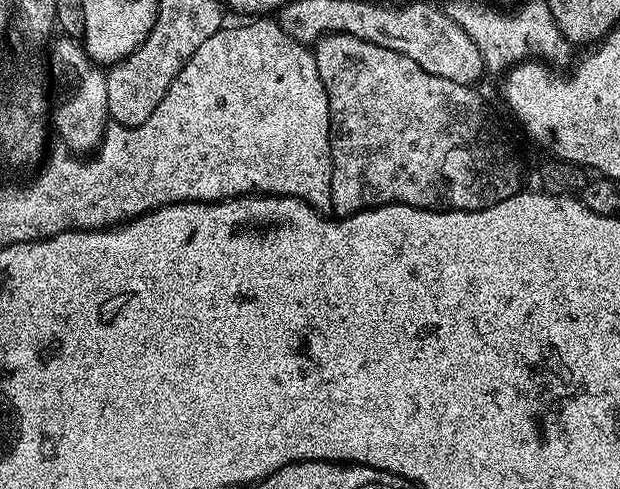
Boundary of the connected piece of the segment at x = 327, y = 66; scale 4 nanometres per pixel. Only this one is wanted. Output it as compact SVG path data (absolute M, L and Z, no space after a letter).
M331 32L322 36L314 45L314 55L318 66L318 78L322 78L328 113L330 114L330 150L332 151L332 212L337 217L352 216L355 212L364 212L368 208L381 208L384 204L405 204L415 208L431 208L433 210L451 210L454 212L477 212L483 208L494 206L506 198L521 191L520 164L516 161L516 152L510 141L504 137L502 129L496 125L490 109L475 91L475 87L458 82L450 82L450 78L438 78L438 74L426 74L414 58L406 58L406 54L398 54L398 50L390 50L381 44L366 42L362 38L354 38L354 34Z

